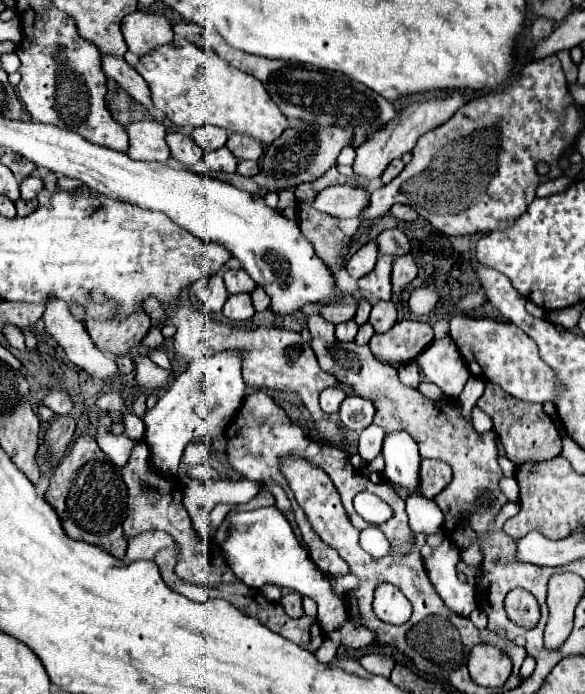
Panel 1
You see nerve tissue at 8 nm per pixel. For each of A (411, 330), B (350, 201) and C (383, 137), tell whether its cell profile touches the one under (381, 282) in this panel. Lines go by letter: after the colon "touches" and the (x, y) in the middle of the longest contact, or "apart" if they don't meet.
A: apart
B: apart
C: apart

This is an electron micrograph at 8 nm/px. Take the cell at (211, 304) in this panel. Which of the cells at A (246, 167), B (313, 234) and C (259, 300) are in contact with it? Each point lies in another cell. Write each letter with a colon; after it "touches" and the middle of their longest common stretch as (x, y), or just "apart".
A: apart
B: apart
C: apart

